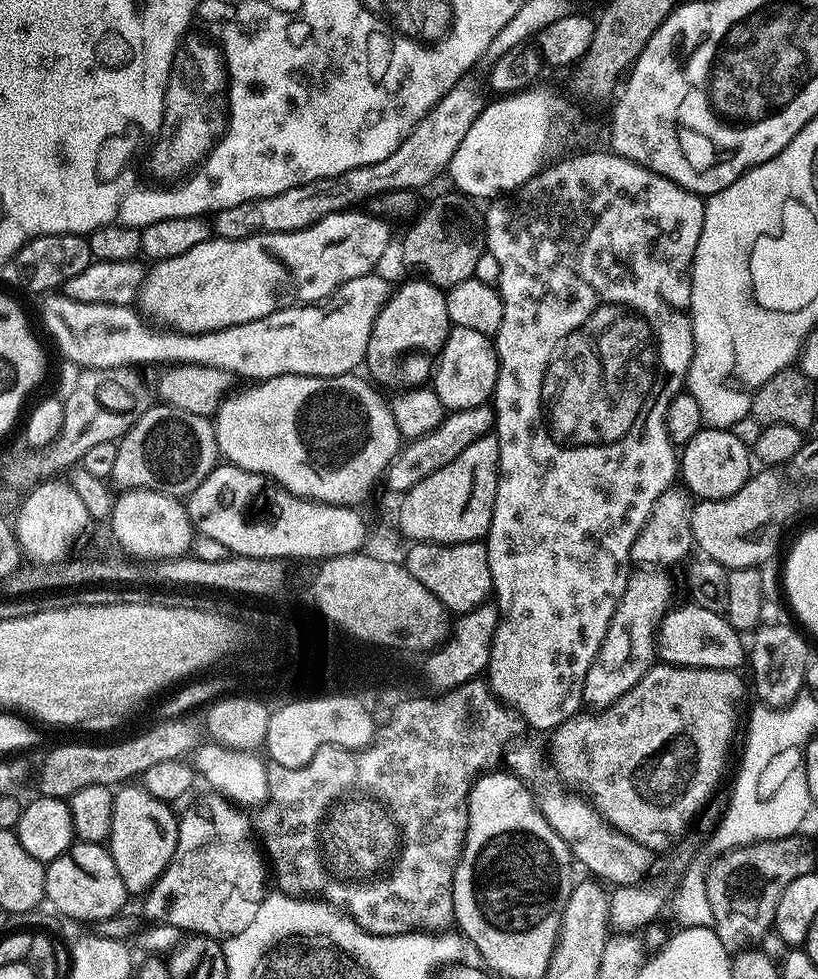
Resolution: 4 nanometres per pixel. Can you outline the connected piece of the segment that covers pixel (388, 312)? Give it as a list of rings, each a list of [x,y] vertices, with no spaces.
[[[412,278],[400,289],[389,295],[384,309],[378,314],[378,318],[372,327],[370,342],[368,343],[368,355],[366,368],[369,368],[384,384],[394,384],[396,388],[415,388],[423,385],[431,377],[434,371],[434,359],[439,355],[439,349],[448,337],[450,321],[446,310],[446,292],[443,288],[437,288],[423,278]]]

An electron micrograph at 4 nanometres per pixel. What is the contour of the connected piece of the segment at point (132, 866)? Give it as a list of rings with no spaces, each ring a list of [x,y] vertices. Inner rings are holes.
[[[124,786],[115,793],[116,805],[112,815],[112,833],[108,835],[107,847],[111,849],[112,861],[129,893],[143,893],[156,883],[161,874],[162,860],[156,856],[139,856],[136,844],[148,848],[160,840],[160,823],[168,816],[169,805],[156,800],[140,786]],[[136,787],[136,788],[132,788]],[[157,867],[157,868],[156,868]]]

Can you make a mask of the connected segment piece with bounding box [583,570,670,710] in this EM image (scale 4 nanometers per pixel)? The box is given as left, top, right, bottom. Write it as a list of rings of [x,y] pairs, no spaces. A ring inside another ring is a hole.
[[[636,570],[629,575],[626,590],[612,615],[604,645],[586,674],[583,703],[592,707],[589,709],[605,710],[611,707],[657,663],[656,628],[670,607],[668,580],[664,576],[667,575],[650,570]]]

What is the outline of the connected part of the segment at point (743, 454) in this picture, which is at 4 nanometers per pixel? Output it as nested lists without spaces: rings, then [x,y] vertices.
[[[701,428],[698,434],[694,434],[694,438],[690,438],[690,442],[682,446],[678,456],[678,472],[683,487],[697,501],[730,498],[730,494],[742,490],[749,476],[753,475],[752,464],[754,460],[750,448],[727,428]]]

